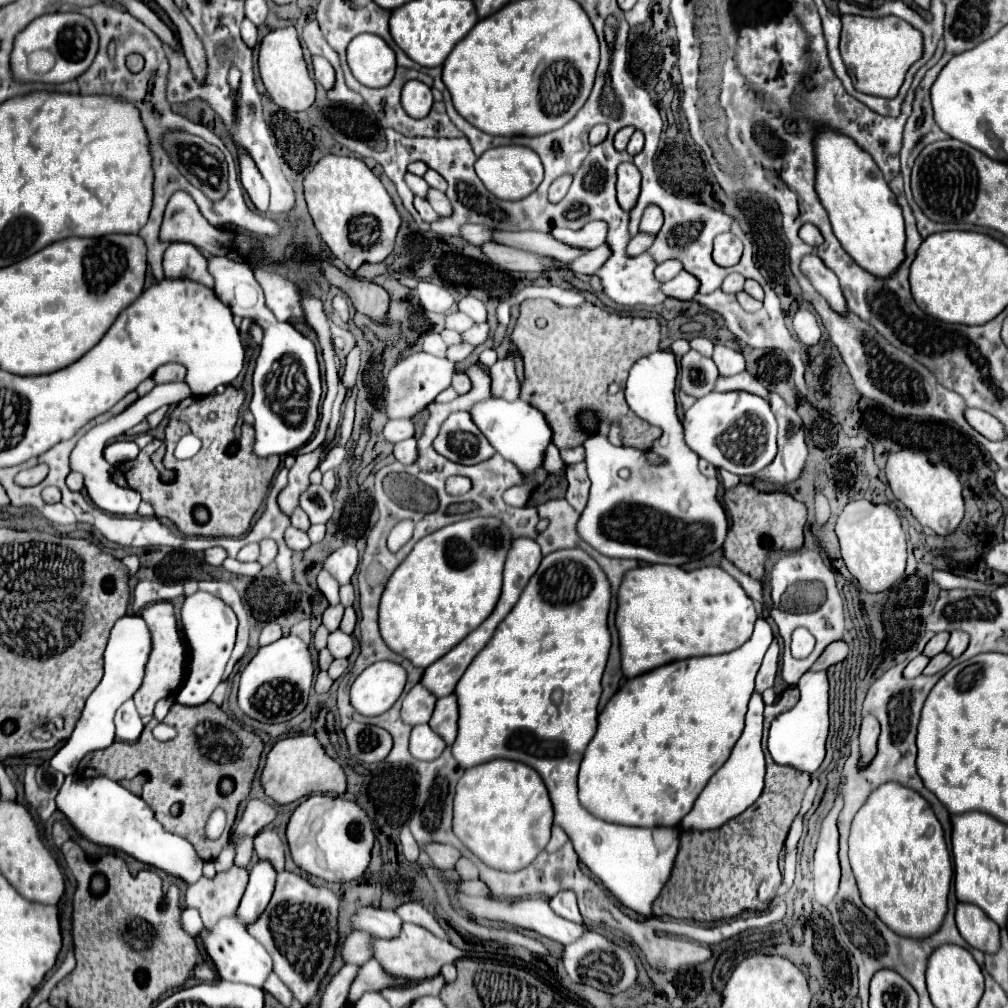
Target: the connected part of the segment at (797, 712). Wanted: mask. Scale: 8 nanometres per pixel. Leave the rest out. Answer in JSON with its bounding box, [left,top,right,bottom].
[768,672,828,772]

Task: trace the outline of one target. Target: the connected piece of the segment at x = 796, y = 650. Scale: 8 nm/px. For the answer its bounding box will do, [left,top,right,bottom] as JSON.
[792,628,814,658]

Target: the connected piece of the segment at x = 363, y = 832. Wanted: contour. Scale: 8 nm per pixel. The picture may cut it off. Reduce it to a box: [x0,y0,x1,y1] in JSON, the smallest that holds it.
[286,794,374,882]

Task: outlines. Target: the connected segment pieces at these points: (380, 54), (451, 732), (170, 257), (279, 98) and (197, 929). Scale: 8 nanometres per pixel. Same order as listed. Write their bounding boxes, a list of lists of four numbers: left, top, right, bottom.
[[346,34,394,86],[428,694,458,746],[164,242,212,288],[258,26,316,112],[180,908,204,938]]

